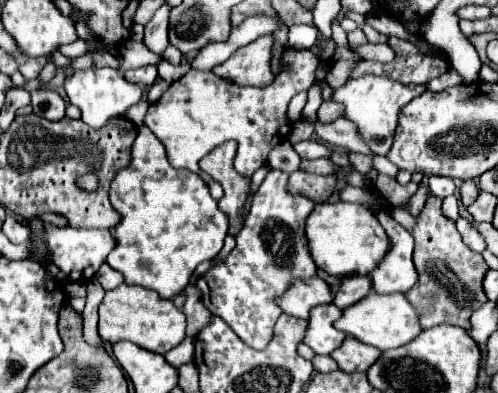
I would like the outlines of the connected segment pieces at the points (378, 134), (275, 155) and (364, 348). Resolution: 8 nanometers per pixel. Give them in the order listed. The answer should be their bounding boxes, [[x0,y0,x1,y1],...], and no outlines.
[[333,74,427,156],[269,140,301,172],[331,336,381,372]]

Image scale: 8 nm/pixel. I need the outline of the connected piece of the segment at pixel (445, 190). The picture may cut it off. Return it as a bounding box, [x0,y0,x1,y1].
[429,178,455,198]

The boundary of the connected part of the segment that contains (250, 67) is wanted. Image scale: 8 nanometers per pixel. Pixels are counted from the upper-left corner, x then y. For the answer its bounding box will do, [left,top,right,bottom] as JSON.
[213,36,273,86]

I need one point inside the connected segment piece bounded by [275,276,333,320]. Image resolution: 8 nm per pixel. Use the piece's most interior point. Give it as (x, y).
(302, 295)

